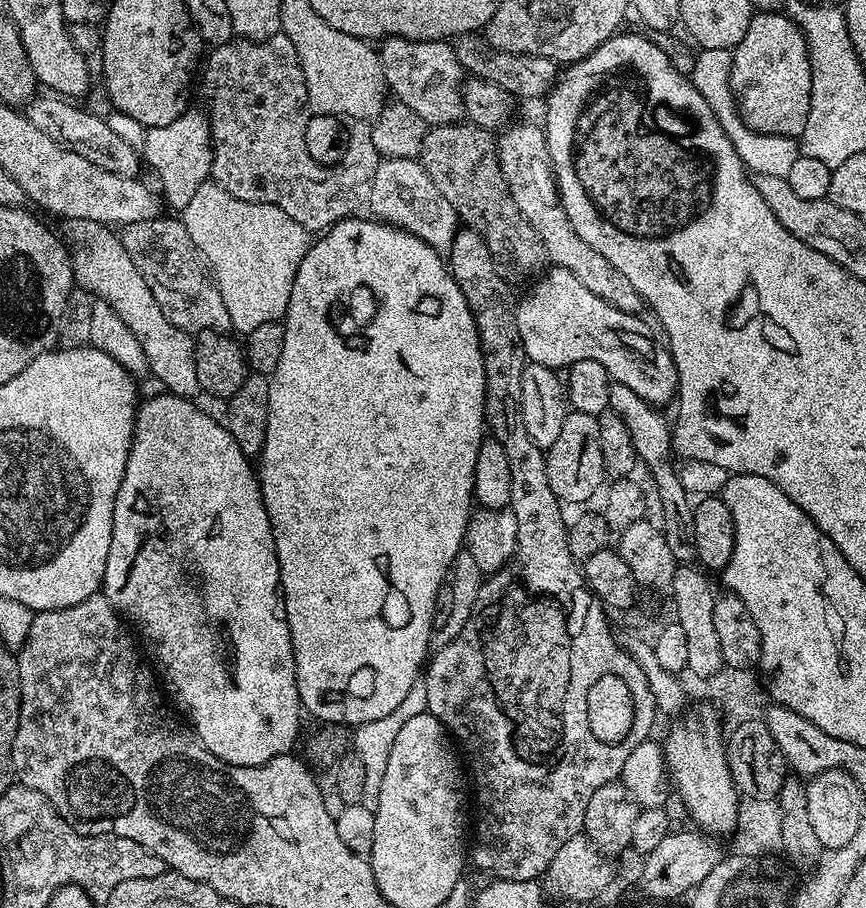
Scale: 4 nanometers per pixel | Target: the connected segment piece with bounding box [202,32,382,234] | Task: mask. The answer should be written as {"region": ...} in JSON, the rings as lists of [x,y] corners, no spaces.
{"region":[[[279,32],[261,42],[244,39],[217,45],[206,64],[202,92],[209,106],[210,174],[213,181],[240,201],[276,205],[312,234],[327,231],[337,221],[365,207],[374,175],[382,159],[372,137],[372,124],[356,122],[349,127],[346,152],[336,165],[315,162],[306,148],[306,122],[310,110],[308,91],[294,44]]]}

